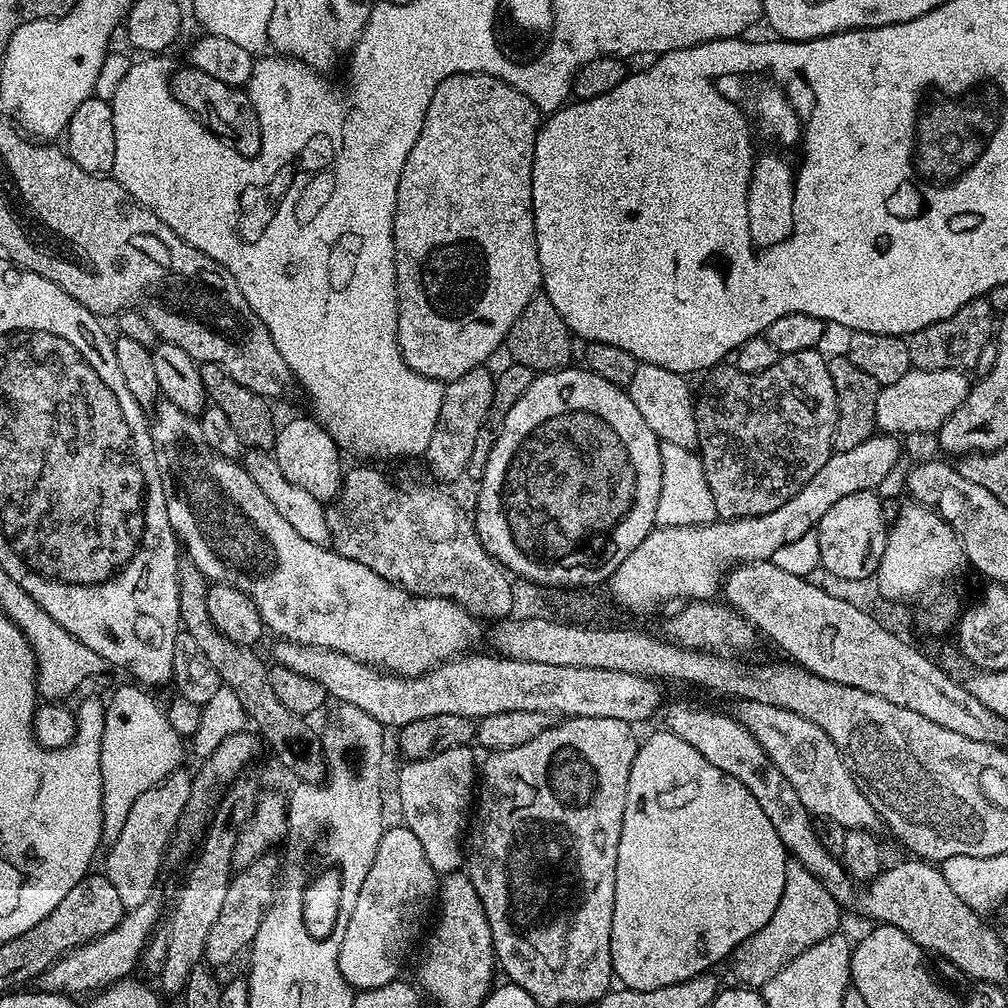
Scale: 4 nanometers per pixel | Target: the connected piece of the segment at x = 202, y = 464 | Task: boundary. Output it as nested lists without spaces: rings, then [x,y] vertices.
[[[166,399],[155,405],[155,412],[156,417],[153,415],[150,420],[152,445],[156,451],[156,465],[162,478],[170,526],[177,541],[205,580],[234,586],[252,599],[265,629],[271,635],[273,632],[273,637],[341,652],[374,668],[385,668],[406,676],[420,676],[443,661],[475,649],[472,647],[480,640],[481,621],[462,605],[446,598],[410,594],[397,584],[386,582],[382,574],[374,574],[370,566],[342,558],[342,554],[333,552],[331,547],[306,542],[306,538],[302,538],[302,534],[298,534],[290,522],[274,510],[270,498],[258,490],[243,463],[222,458],[206,446],[197,417],[178,410],[178,406]]]

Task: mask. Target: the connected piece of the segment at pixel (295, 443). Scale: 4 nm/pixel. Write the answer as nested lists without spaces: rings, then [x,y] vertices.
[[[296,416],[285,424],[281,423],[276,433],[274,455],[278,466],[282,466],[282,474],[286,474],[289,482],[294,482],[294,486],[299,486],[301,490],[306,490],[306,494],[322,502],[335,500],[340,487],[344,485],[346,468],[345,465],[340,465],[342,449],[315,418],[307,420],[304,416]]]

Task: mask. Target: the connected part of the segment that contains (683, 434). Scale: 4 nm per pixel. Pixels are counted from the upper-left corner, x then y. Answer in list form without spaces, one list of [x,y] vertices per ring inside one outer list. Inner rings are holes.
[[[637,363],[634,378],[630,378],[627,394],[638,406],[638,414],[642,414],[646,426],[654,430],[660,441],[675,442],[677,446],[695,449],[699,445],[698,426],[696,425],[696,409],[694,407],[694,392],[688,389],[683,375],[671,372],[662,366]]]

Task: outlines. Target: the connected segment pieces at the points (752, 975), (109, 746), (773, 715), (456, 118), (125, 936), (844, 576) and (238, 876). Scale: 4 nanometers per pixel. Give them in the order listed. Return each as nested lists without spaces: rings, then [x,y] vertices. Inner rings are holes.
[[[789,859],[786,866],[786,886],[782,890],[778,910],[774,910],[774,918],[770,918],[770,922],[766,922],[766,926],[762,926],[762,930],[758,930],[750,938],[743,940],[732,952],[730,965],[732,964],[733,974],[740,979],[737,981],[750,988],[763,989],[764,984],[770,982],[770,978],[774,978],[774,974],[778,974],[778,970],[782,970],[790,961],[798,958],[798,954],[810,950],[810,946],[822,942],[822,938],[837,931],[841,927],[840,912],[842,912],[841,905],[837,904],[836,899],[825,890],[822,882],[818,882],[818,878],[814,878],[814,874],[810,874],[810,870],[806,870],[806,866],[802,866],[797,860]]]
[[[136,684],[122,686],[107,699],[104,709],[103,740],[100,751],[102,784],[116,784],[116,788],[102,792],[136,792],[137,798],[152,789],[181,767],[184,756],[183,737],[171,725],[165,711],[143,687]]]
[[[741,700],[735,706],[736,720],[743,728],[750,730],[750,734],[754,734],[758,746],[766,750],[770,762],[774,762],[774,766],[778,766],[778,770],[786,774],[786,782],[794,786],[802,806],[806,806],[813,817],[821,816],[822,819],[829,820],[832,826],[839,826],[844,830],[875,829],[878,817],[874,806],[862,794],[851,770],[840,757],[840,751],[822,729],[790,710],[782,710],[766,702]]]
[[[459,72],[456,76],[446,78],[438,86],[438,90],[434,90],[434,98],[430,98],[422,134],[418,134],[418,142],[414,142],[414,150],[410,150],[410,158],[406,158],[406,166],[402,166],[394,218],[398,346],[406,366],[410,366],[410,370],[426,378],[447,382],[454,378],[462,378],[462,374],[466,374],[469,370],[487,365],[489,363],[487,360],[499,348],[501,351],[502,345],[510,334],[510,326],[518,322],[518,314],[522,314],[522,310],[526,310],[526,306],[541,291],[542,277],[536,245],[536,219],[532,213],[534,146],[540,133],[541,123],[542,114],[536,109],[534,102],[530,102],[526,94],[502,82],[497,76],[488,76],[484,72]]]
[[[154,894],[142,906],[125,911],[120,925],[114,930],[99,936],[89,944],[76,948],[61,960],[56,960],[35,980],[34,984],[41,992],[61,992],[63,996],[80,998],[83,992],[87,994],[103,990],[119,980],[127,980],[141,963],[144,948],[157,931],[156,923],[160,920],[159,895]]]
[[[875,491],[846,494],[822,514],[814,531],[818,538],[820,568],[840,580],[864,580],[875,577],[882,550],[886,550],[889,521],[884,521],[884,508]]]
[[[272,855],[259,856],[255,862],[233,875],[230,890],[226,890],[226,898],[222,902],[222,911],[214,926],[210,926],[210,934],[206,937],[204,960],[213,969],[220,970],[223,964],[238,959],[243,952],[245,955],[251,949],[258,926],[263,922],[265,912],[273,905],[274,881],[281,871],[281,857]]]

